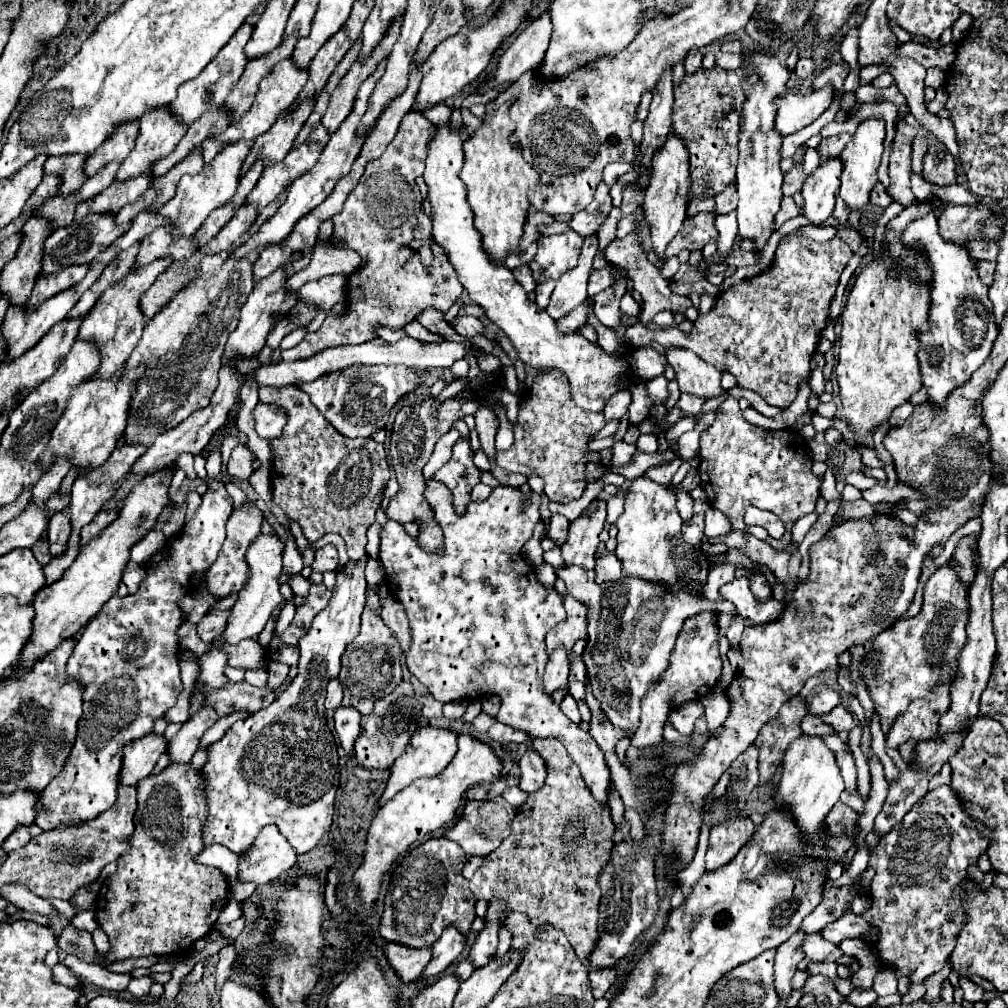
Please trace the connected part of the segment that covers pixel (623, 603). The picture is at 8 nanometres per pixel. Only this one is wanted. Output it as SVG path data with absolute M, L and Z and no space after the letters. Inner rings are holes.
M562 566L556 570L556 576L566 584L570 596L588 606L588 642L582 660L588 670L590 690L602 704L608 720L618 728L638 728L640 700L668 666L678 632L688 618L714 610L726 612L732 618L739 615L729 601L706 600L698 580L672 592L664 584L632 576L598 584L594 572L580 566Z

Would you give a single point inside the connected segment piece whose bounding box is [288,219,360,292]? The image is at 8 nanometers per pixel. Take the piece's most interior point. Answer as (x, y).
(324, 261)

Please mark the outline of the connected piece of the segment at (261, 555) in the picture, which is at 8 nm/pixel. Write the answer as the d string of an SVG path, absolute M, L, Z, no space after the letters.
M258 534L256 540L250 544L248 552L246 552L246 562L248 562L248 580L244 584L244 588L238 592L238 602L232 608L232 620L228 620L228 628L224 630L222 638L228 644L238 644L244 638L254 638L262 632L262 628L266 626L272 610L282 602L282 594L280 594L280 574L282 574L282 550L284 550L284 542L278 536L270 536L270 534Z

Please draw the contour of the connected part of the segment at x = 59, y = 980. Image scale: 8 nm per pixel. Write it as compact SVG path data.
M58 962L58 964L52 968L52 974L54 974L54 982L56 982L56 984L76 986L76 982L78 982L78 978L72 976L72 974L68 972L68 968L66 968L62 962Z

